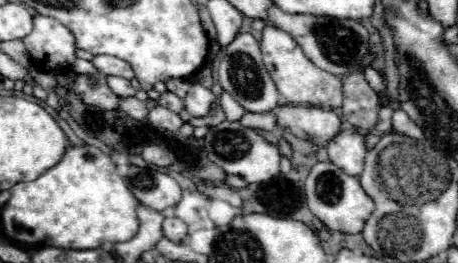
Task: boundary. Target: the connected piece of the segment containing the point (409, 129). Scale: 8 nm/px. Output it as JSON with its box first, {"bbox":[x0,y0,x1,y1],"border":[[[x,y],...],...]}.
{"bbox":[391,109,423,139],"border":[[[395,109],[391,123],[393,123],[393,131],[395,131],[395,133],[403,133],[403,135],[409,135],[409,137],[415,137],[415,139],[423,135],[423,131],[409,119],[409,115],[407,115],[405,111],[401,111],[401,109]]]}

